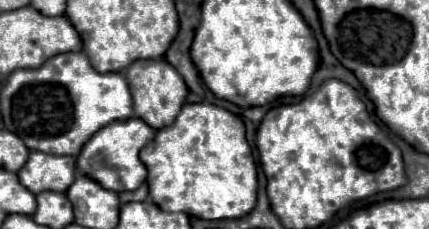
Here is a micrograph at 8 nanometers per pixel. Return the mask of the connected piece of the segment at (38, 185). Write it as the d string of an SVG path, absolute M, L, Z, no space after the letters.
M30 152L28 162L18 172L18 178L32 194L40 194L44 190L66 192L76 178L74 156Z

